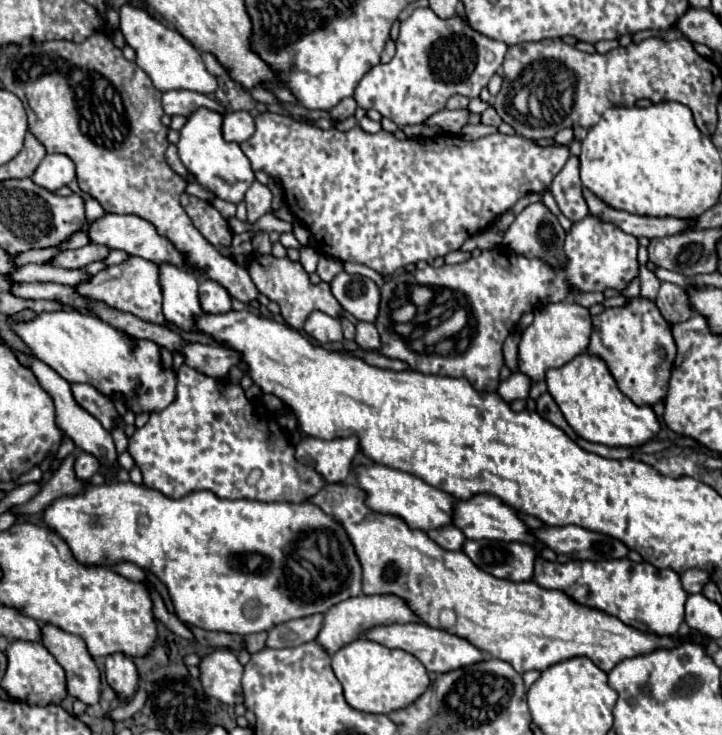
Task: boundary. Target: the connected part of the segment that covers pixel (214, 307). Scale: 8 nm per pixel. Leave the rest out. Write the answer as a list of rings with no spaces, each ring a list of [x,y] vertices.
[[[211,279],[199,283],[199,301],[203,311],[211,311],[211,313],[231,311],[231,295],[227,293],[225,287],[221,287]]]

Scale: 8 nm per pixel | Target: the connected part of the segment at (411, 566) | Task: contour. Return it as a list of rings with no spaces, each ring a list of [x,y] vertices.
[[[327,485],[311,501],[343,523],[363,567],[365,595],[401,597],[423,623],[439,629],[443,629],[439,621],[441,611],[453,611],[455,623],[447,631],[459,637],[463,635],[487,655],[507,661],[521,675],[531,669],[545,671],[571,657],[589,657],[601,671],[609,673],[627,657],[671,649],[683,643],[681,635],[663,637],[639,631],[605,611],[573,601],[563,591],[543,589],[535,581],[513,583],[497,579],[475,567],[463,551],[437,547],[425,531],[411,531],[399,517],[375,515],[365,505],[363,491],[355,485]]]

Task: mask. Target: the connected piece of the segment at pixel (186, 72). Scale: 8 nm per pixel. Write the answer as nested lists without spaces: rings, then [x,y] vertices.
[[[129,3],[121,7],[119,15],[121,15],[119,29],[123,31],[127,45],[131,45],[137,51],[135,63],[149,75],[155,89],[159,89],[161,93],[185,89],[203,95],[217,91],[217,79],[205,69],[201,53],[183,35],[179,35],[173,29],[167,29],[161,21],[153,19],[145,9],[133,7]]]

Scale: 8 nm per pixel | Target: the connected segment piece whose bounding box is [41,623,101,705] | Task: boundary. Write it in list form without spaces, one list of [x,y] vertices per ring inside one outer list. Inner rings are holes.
[[[41,623],[41,627],[43,645],[67,673],[67,691],[85,705],[95,705],[101,697],[101,673],[93,657],[87,653],[83,639],[53,625]]]

